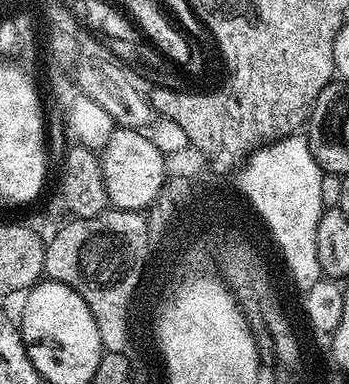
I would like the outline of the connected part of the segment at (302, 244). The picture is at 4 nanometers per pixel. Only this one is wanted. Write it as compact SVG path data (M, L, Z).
M302 134L287 135L261 147L256 147L238 168L239 191L251 202L251 207L263 218L265 226L271 230L283 259L287 262L287 271L300 289L312 287L324 278L321 261L317 261L317 221L325 209L321 201L321 181L325 174L318 161L313 157L306 138Z

